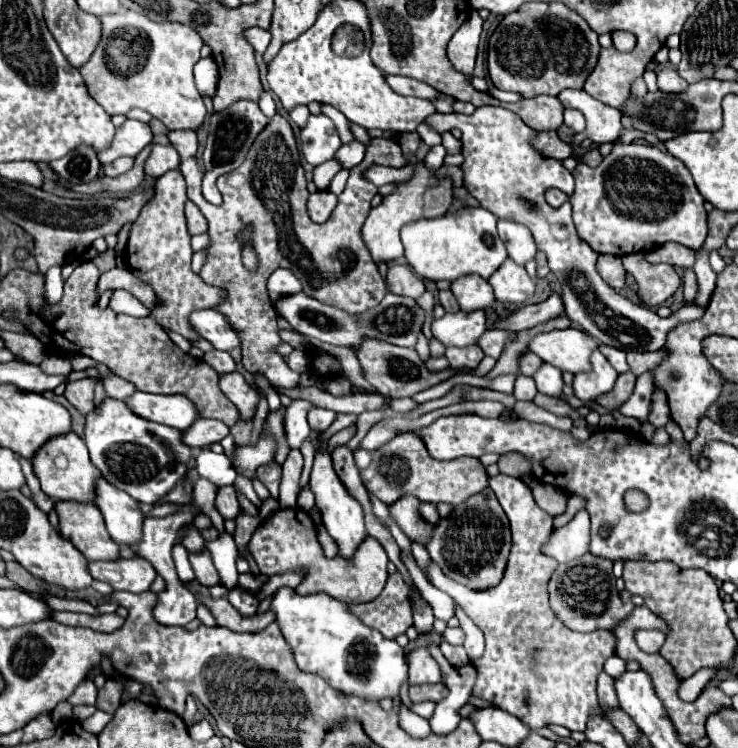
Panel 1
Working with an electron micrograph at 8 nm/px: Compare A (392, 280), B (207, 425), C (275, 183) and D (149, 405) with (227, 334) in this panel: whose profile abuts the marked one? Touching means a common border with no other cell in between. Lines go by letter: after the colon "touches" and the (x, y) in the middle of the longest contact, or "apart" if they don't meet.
A: apart
B: apart
C: touches (229, 323)
D: apart

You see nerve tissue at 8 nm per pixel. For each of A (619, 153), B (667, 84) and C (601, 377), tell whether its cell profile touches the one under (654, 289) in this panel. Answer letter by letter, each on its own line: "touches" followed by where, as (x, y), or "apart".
A: touches (633, 253)
B: apart
C: apart

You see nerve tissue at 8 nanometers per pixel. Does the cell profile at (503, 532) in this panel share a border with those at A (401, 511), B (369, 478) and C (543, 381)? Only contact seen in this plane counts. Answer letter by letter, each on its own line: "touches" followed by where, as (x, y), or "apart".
A: touches (431, 534)
B: touches (470, 496)
C: apart

